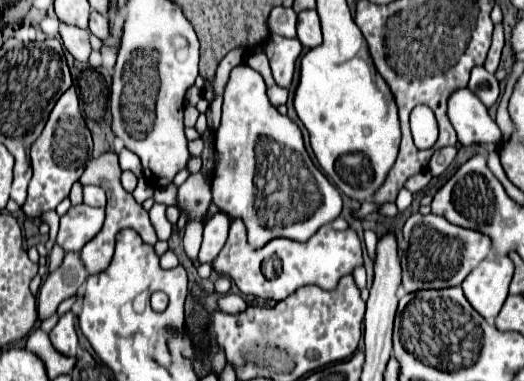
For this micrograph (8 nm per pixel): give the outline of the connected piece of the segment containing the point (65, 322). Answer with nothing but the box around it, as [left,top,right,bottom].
[49,312,77,356]

